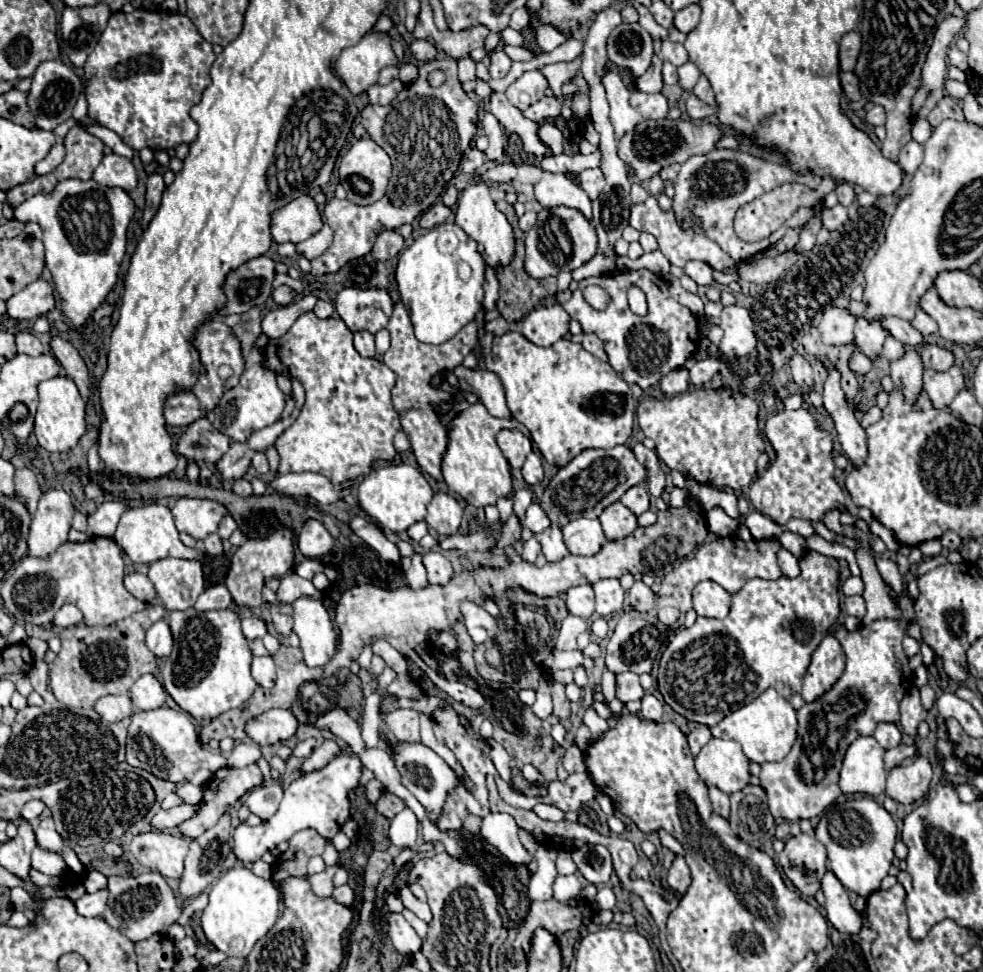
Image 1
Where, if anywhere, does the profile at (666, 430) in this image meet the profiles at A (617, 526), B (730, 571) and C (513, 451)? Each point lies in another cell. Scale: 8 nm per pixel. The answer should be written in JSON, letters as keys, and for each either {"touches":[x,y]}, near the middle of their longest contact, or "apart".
{"A":"apart","B":"apart","C":"apart"}

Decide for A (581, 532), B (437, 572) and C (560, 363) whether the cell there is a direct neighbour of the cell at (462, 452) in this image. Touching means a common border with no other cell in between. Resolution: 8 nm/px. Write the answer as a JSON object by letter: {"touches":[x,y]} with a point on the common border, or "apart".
{"A":"apart","B":"apart","C":{"touches":[518,421]}}

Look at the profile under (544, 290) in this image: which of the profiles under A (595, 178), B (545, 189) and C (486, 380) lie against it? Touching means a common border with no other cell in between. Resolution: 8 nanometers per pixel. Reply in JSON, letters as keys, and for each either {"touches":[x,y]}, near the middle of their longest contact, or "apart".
{"A":"apart","B":"apart","C":"apart"}

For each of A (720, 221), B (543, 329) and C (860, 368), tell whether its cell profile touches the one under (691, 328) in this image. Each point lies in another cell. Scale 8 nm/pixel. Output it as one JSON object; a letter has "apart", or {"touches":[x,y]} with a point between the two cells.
{"A":"apart","B":{"touches":[566,312]},"C":"apart"}

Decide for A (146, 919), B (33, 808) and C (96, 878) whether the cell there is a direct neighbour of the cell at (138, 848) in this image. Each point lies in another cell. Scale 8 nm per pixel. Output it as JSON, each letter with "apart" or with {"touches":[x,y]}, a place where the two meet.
{"A":{"touches":[157,872]},"B":"apart","C":"apart"}

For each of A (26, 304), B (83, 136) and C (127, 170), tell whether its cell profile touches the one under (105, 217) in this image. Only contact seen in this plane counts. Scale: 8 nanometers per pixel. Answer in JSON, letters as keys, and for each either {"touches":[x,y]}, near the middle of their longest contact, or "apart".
{"A":{"touches":[54,293]},"B":{"touches":[54,188]},"C":{"touches":[110,186]}}

